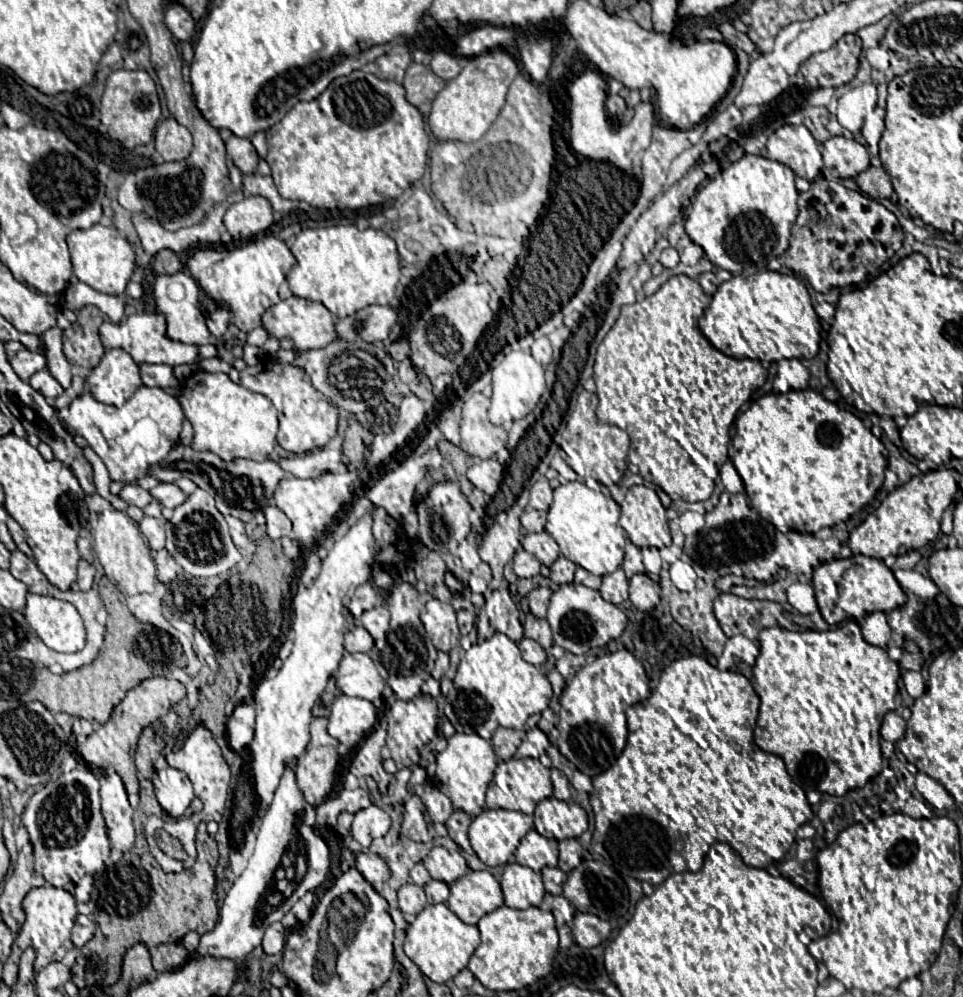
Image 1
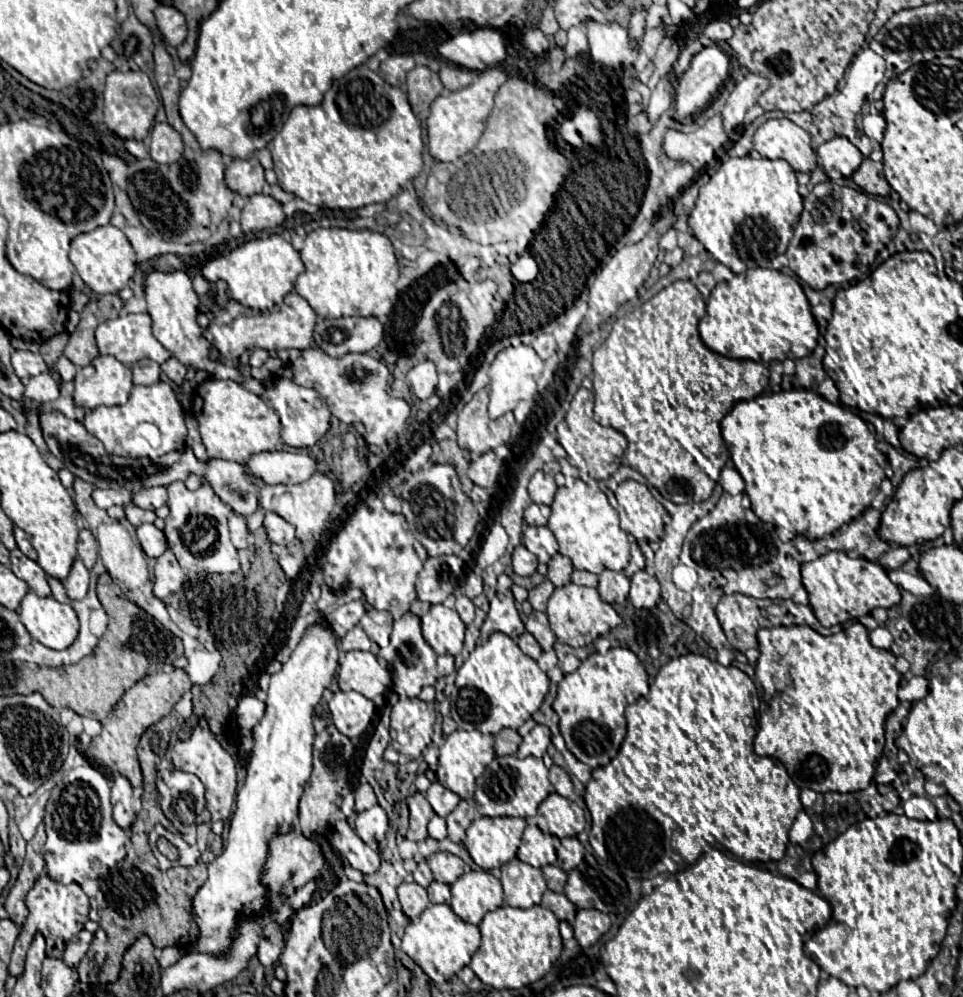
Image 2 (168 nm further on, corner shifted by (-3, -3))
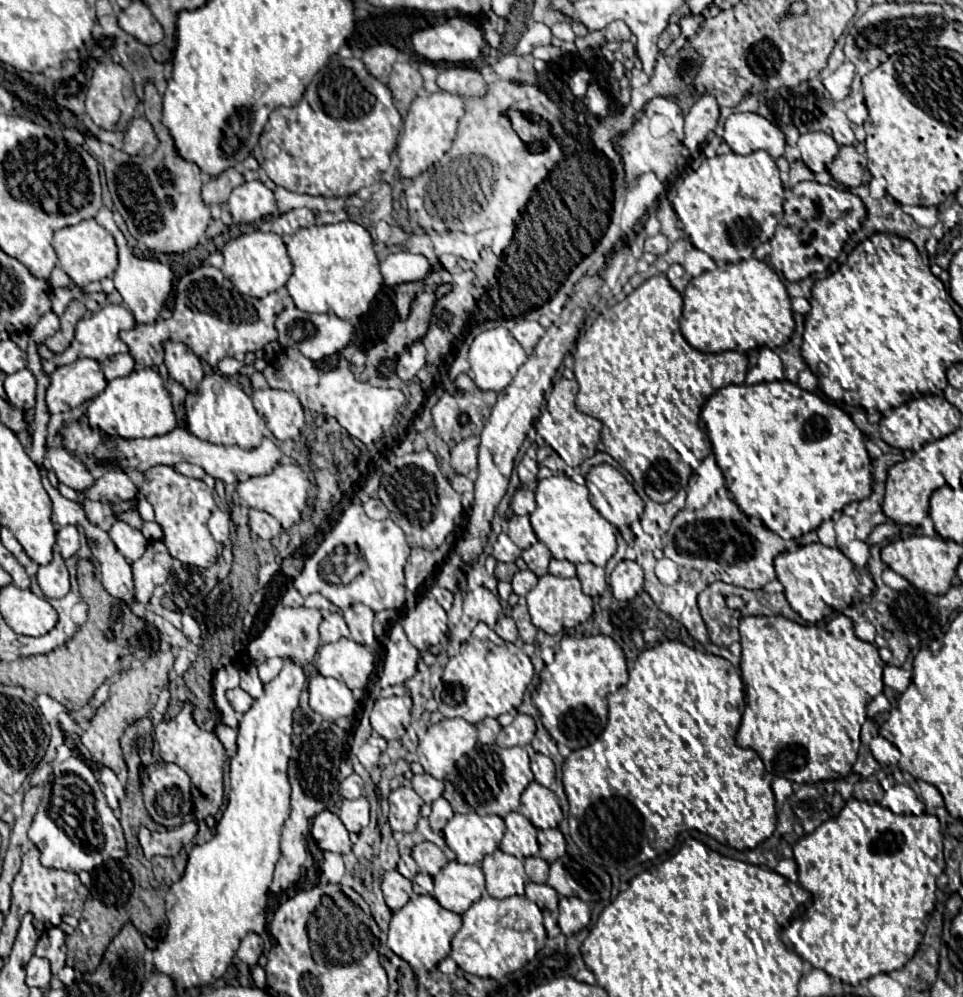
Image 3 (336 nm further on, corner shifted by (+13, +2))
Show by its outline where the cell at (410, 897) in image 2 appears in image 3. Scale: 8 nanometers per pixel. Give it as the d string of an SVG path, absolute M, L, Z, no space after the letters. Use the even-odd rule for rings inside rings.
M390 870L382 878L382 892L388 908L392 912L400 910L412 896L412 882L404 878L398 870Z

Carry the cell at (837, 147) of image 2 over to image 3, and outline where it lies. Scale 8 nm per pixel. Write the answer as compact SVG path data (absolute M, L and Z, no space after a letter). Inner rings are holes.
M808 132L798 140L801 159L815 174L826 170L828 162L838 154L838 144L826 132Z

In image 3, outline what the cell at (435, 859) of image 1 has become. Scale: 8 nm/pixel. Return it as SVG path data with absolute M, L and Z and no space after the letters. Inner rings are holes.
M426 840L412 848L412 858L416 860L420 872L430 874L430 876L436 876L442 870L442 866L446 866L448 862L444 852L436 844L426 842Z

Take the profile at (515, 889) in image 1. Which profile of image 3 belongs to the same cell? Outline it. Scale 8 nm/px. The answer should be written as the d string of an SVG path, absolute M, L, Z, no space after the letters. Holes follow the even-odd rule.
M494 850L482 860L482 872L486 876L486 890L494 898L510 898L524 894L528 876L524 872L524 862L516 856Z

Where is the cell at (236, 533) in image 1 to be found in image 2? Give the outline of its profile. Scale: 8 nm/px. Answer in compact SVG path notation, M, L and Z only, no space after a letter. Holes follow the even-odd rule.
M230 515L230 539L234 543L236 549L246 549L248 547L248 529L246 529L246 521L242 515Z

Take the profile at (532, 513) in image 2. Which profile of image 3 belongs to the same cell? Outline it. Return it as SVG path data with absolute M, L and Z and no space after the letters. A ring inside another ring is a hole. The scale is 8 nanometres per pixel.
M520 488L514 496L512 496L512 510L514 514L532 514L532 510L536 508L536 500L534 500L534 492L528 488Z

